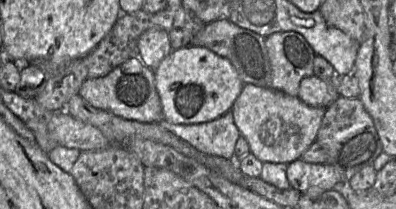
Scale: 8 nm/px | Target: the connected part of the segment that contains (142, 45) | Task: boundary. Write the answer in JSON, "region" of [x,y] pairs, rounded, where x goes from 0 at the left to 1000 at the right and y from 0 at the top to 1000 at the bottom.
{"region":[[[381,134],[359,158],[346,201],[346,268],[386,340],[404,297],[434,249],[427,153]]]}

